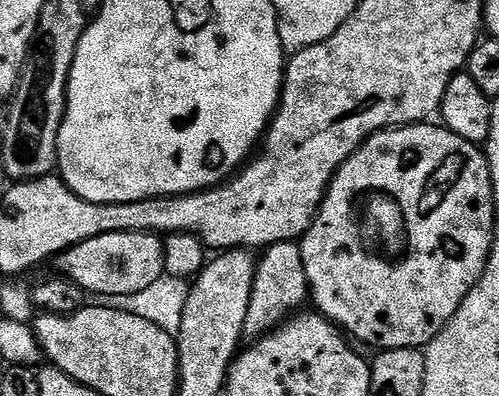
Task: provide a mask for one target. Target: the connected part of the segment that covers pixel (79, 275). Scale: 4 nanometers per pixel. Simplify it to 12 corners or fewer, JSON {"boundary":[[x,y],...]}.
{"boundary":[[93,236],[54,259],[88,294],[129,296],[164,277],[164,239]]}

